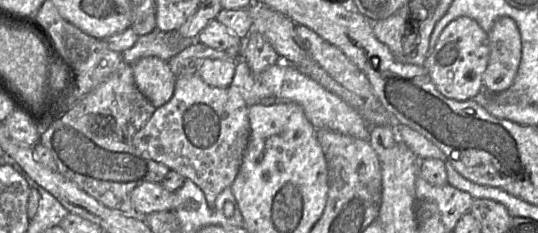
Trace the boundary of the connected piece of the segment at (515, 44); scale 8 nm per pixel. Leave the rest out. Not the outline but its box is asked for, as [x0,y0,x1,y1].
[483,17,522,93]

